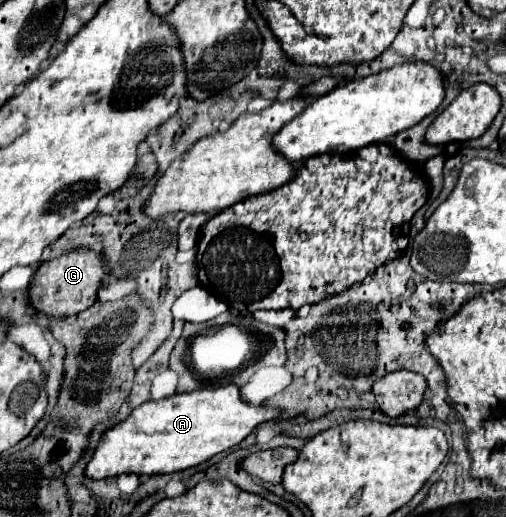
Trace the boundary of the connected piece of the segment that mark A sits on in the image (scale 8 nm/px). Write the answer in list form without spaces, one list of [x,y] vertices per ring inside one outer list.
[[[236,383],[210,385],[192,393],[176,393],[160,401],[146,401],[136,407],[126,421],[104,433],[86,467],[86,475],[104,479],[122,473],[158,475],[184,471],[240,445],[258,425],[278,419],[280,415],[282,409],[268,405],[252,407],[246,403]]]

